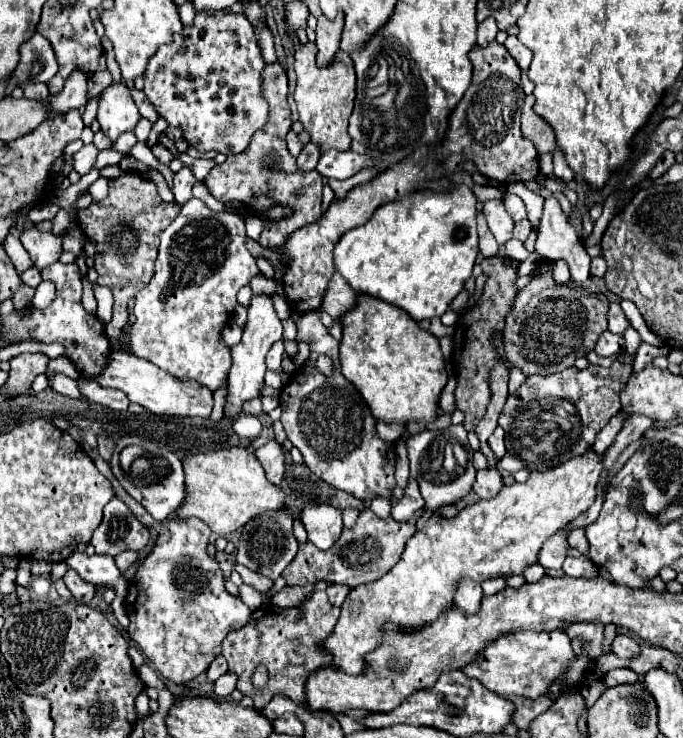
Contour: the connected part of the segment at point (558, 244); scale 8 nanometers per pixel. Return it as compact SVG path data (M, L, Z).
M545 199L543 203L543 217L537 229L535 251L545 261L563 259L569 265L571 279L575 283L583 283L589 279L591 257L579 243L579 235L561 211L557 199Z

